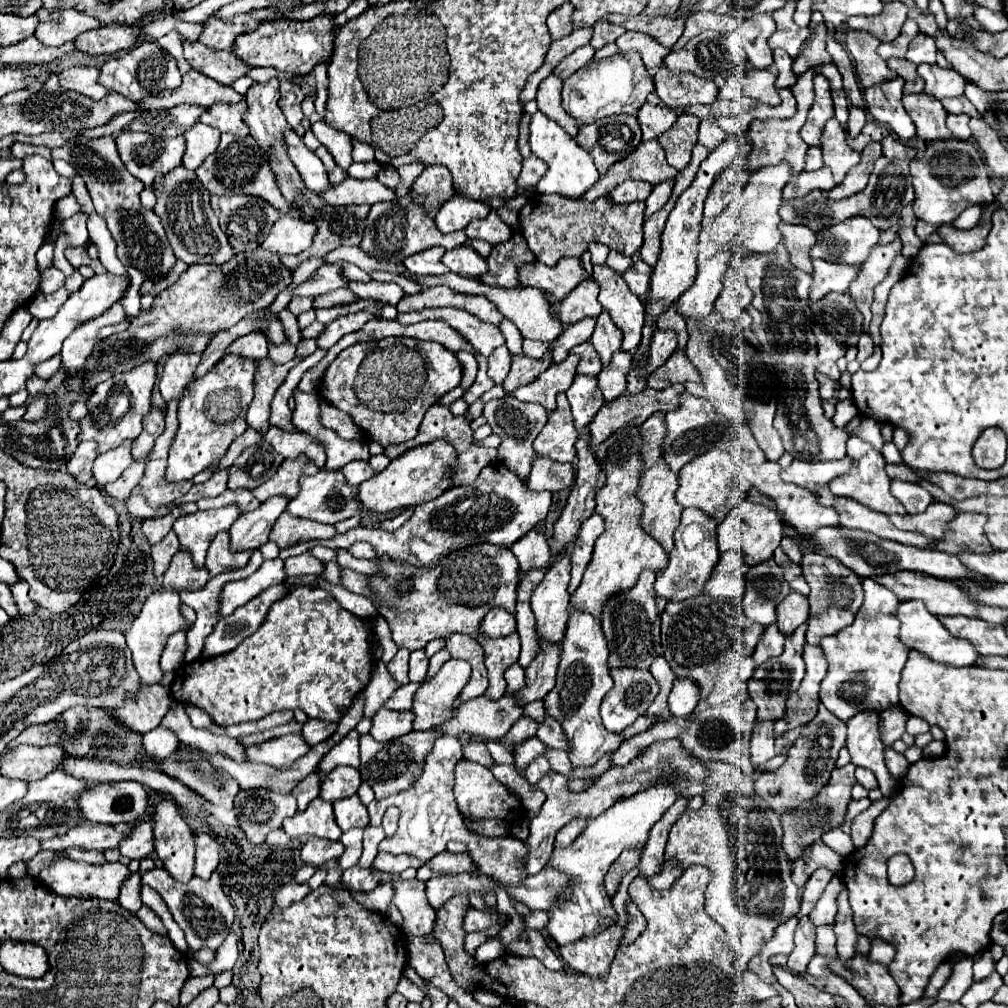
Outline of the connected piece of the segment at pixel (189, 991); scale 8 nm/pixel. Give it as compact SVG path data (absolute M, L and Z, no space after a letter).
M204 974L204 976L190 976L182 988L182 996L180 996L180 1004L186 1006L190 1004L200 992L208 990L214 986L214 976L212 974Z

